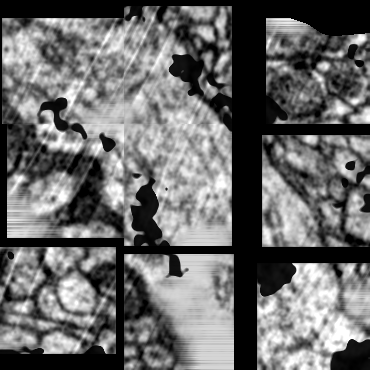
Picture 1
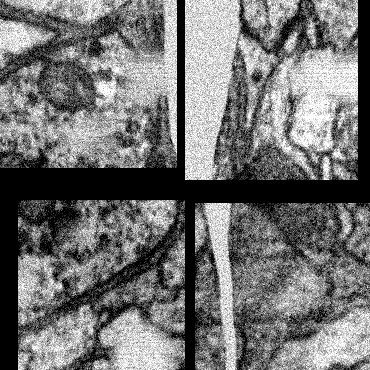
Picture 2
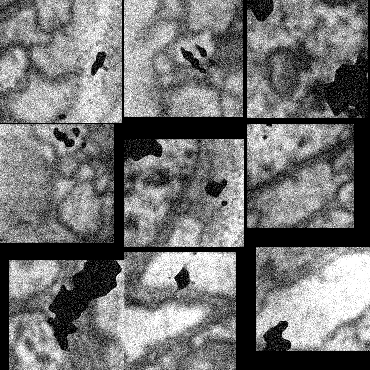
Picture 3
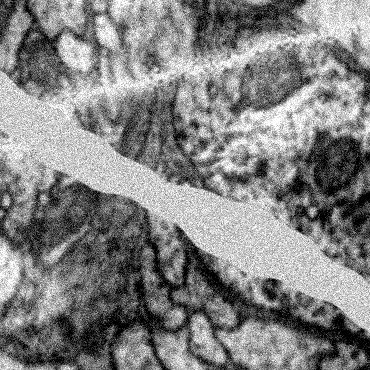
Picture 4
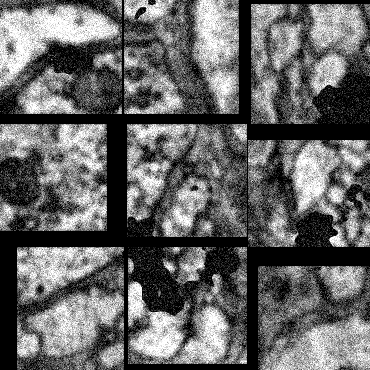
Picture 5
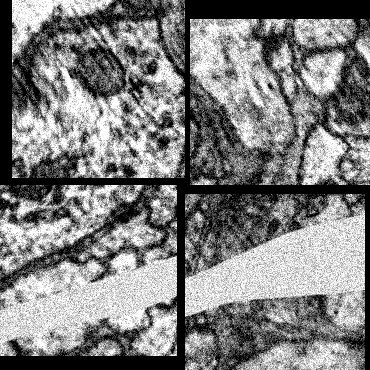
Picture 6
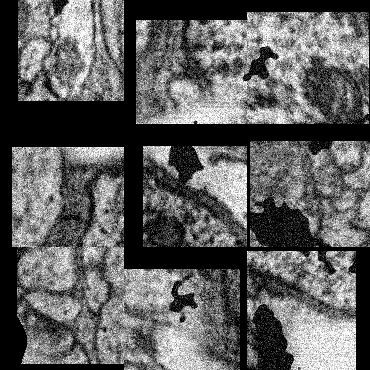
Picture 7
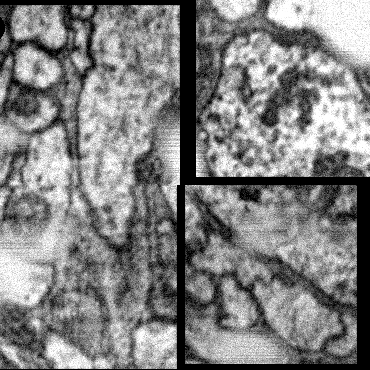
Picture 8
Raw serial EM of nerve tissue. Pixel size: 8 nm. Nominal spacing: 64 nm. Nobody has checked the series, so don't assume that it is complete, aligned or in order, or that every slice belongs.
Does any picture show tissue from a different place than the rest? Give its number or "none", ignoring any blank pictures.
1

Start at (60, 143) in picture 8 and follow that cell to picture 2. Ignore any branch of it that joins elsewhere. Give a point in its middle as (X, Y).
(313, 119)

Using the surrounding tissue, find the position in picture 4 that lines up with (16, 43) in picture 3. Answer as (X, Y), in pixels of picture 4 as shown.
(200, 310)

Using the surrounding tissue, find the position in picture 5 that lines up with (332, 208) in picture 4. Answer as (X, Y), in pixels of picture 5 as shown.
(12, 216)

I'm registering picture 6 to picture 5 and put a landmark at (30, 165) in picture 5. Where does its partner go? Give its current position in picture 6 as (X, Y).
(63, 164)

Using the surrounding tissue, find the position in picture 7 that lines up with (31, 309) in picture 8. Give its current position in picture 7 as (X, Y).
(156, 316)

